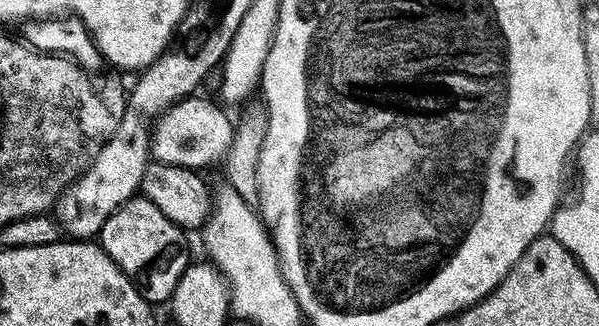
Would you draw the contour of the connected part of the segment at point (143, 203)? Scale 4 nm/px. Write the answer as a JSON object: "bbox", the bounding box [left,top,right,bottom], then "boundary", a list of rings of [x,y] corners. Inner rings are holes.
{"bbox":[99,198,189,306],"boundary":[[[134,198],[117,210],[107,220],[99,233],[99,243],[106,254],[115,261],[134,284],[140,288],[146,300],[154,306],[172,301],[179,278],[189,269],[189,244],[185,241],[186,229],[180,228],[159,206],[148,198]]]}

